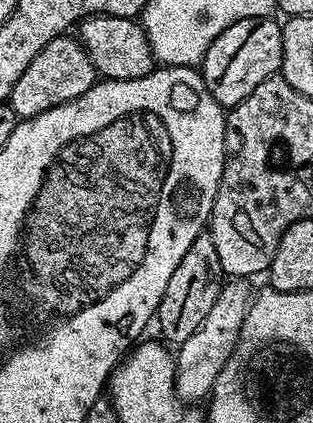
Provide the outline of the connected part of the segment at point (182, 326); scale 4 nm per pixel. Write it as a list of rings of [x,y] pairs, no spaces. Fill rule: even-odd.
[[[203,233],[191,241],[191,249],[183,253],[183,261],[171,273],[171,281],[167,281],[167,289],[163,292],[163,301],[159,301],[159,309],[155,316],[156,326],[161,326],[160,338],[170,348],[179,349],[191,333],[195,333],[207,321],[207,313],[215,306],[215,297],[219,297],[223,282],[223,272],[219,265],[219,253],[215,249],[213,236]]]

